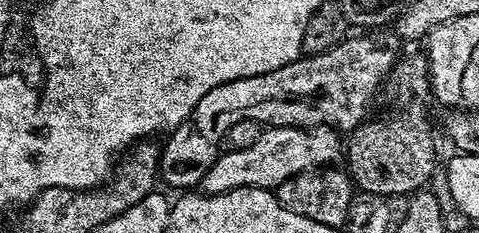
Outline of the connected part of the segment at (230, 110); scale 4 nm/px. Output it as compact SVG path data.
M347 36L336 47L323 53L299 56L297 61L264 75L252 75L212 87L200 103L165 138L158 159L161 180L178 191L201 186L208 167L218 157L222 140L235 123L252 119L266 127L283 125L311 130L317 125L339 131L353 131L367 120L374 96L379 96L386 76L394 67L396 54L370 37Z

